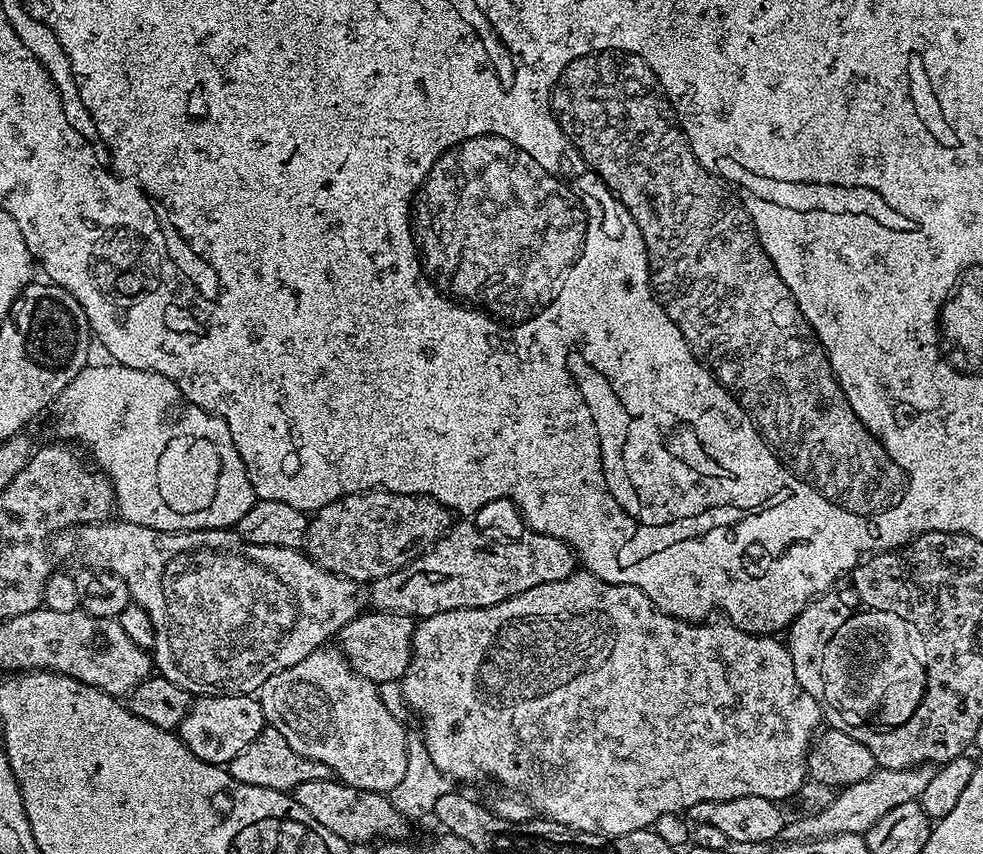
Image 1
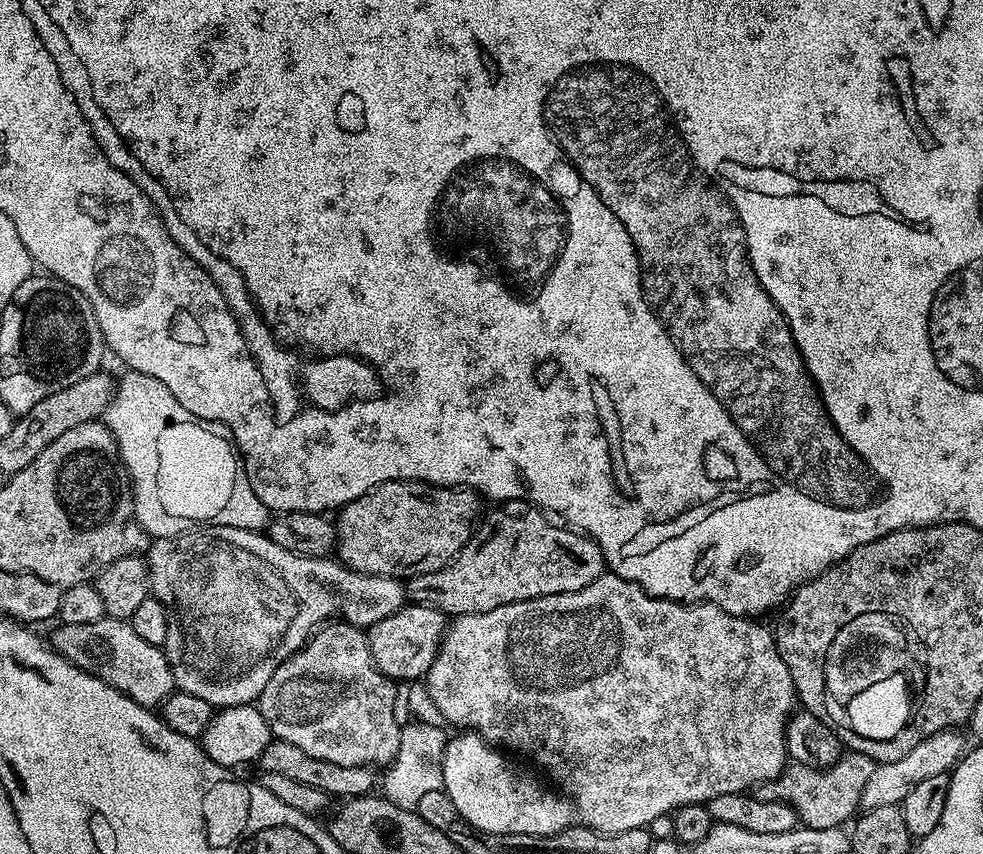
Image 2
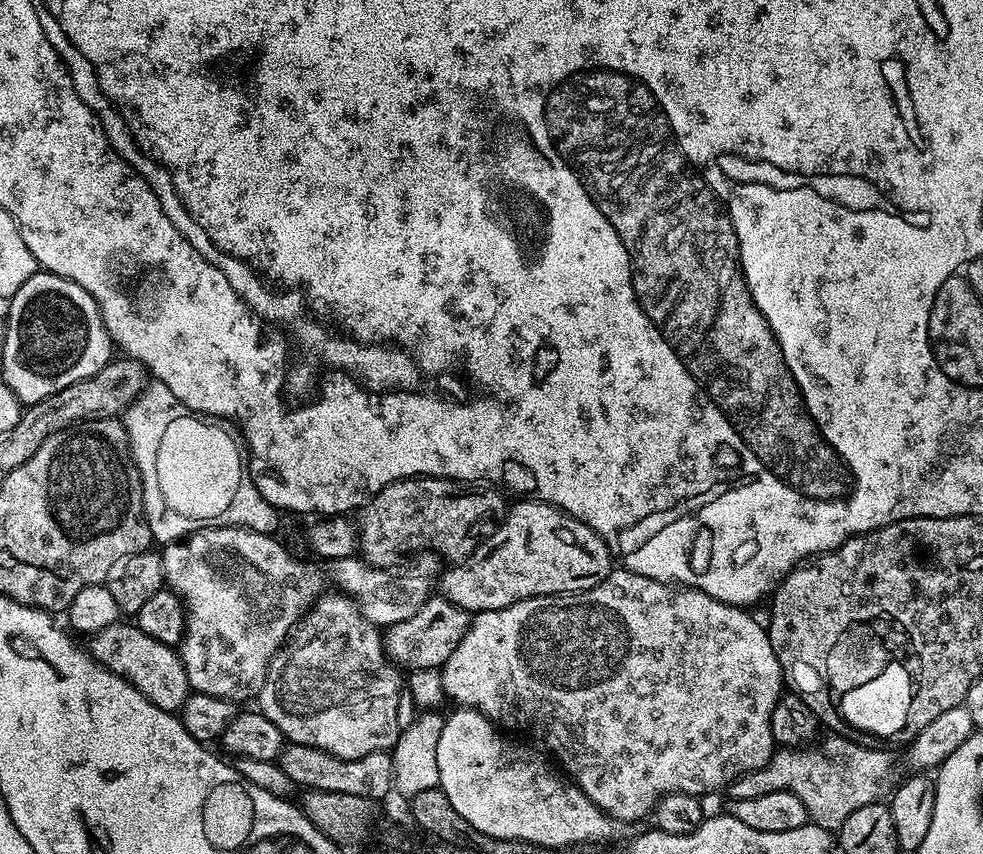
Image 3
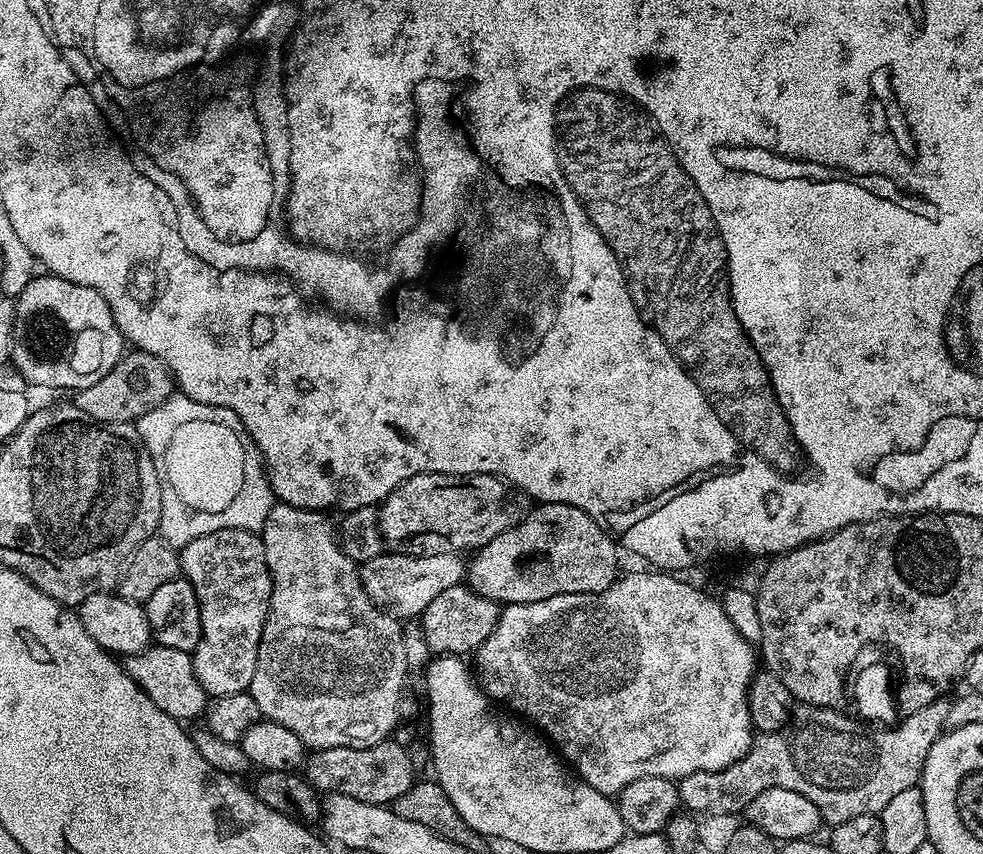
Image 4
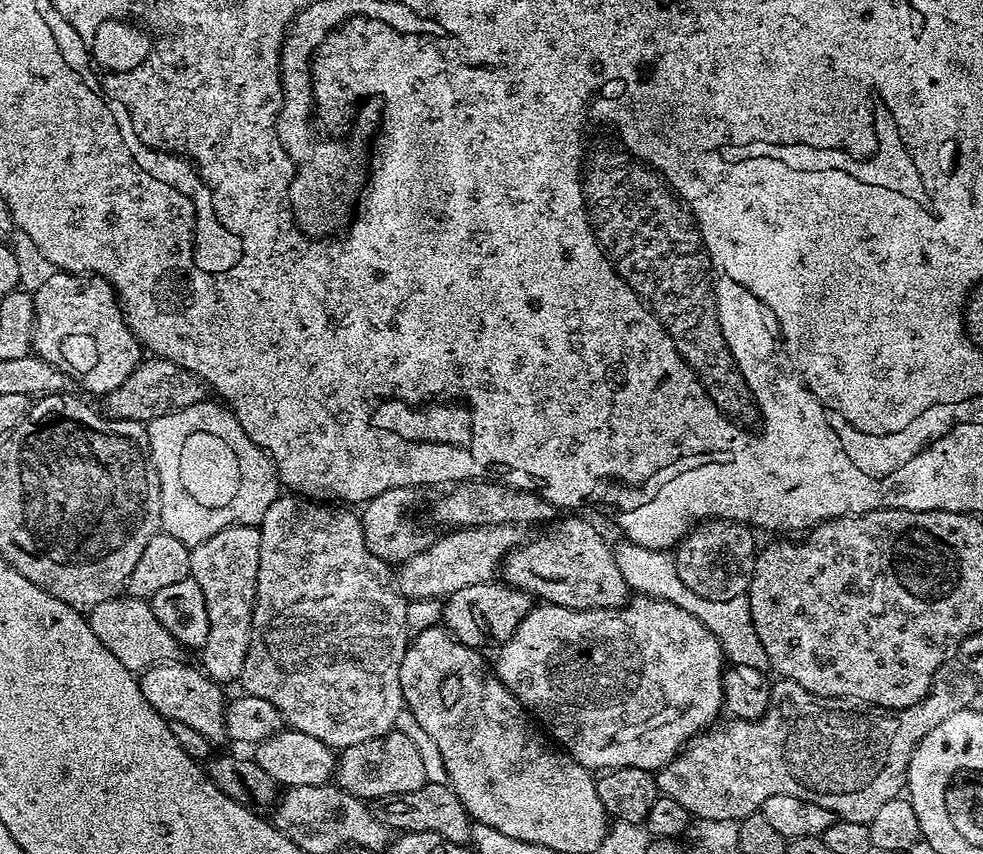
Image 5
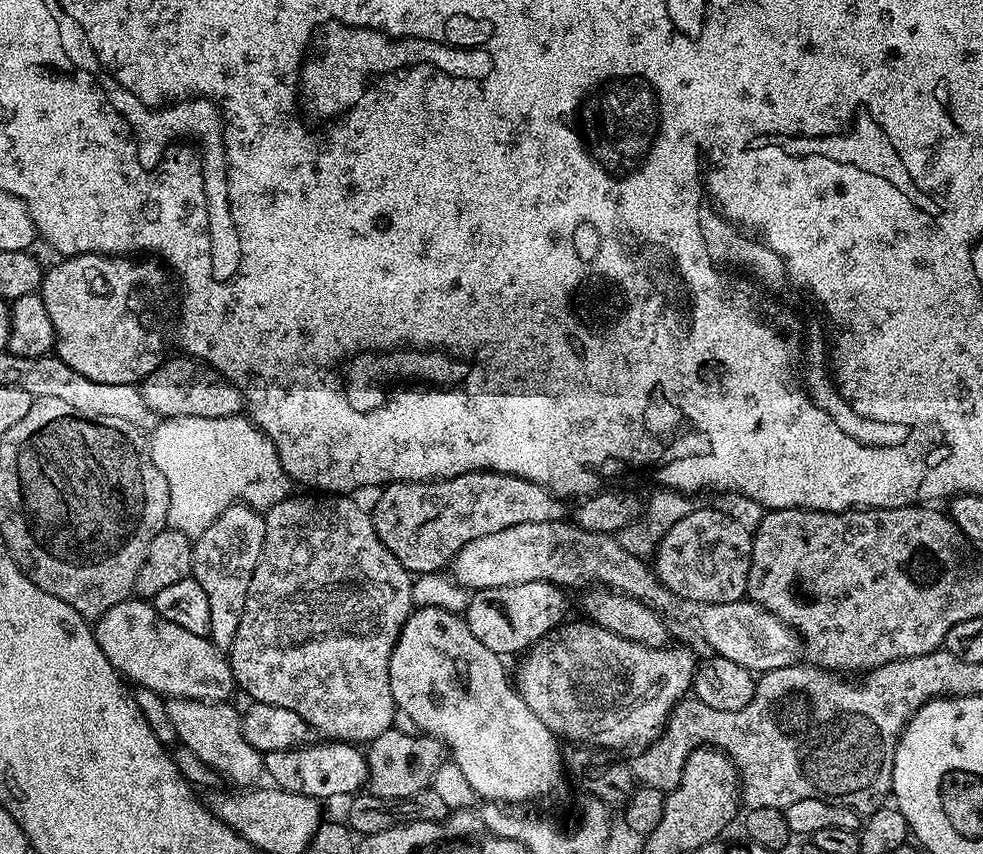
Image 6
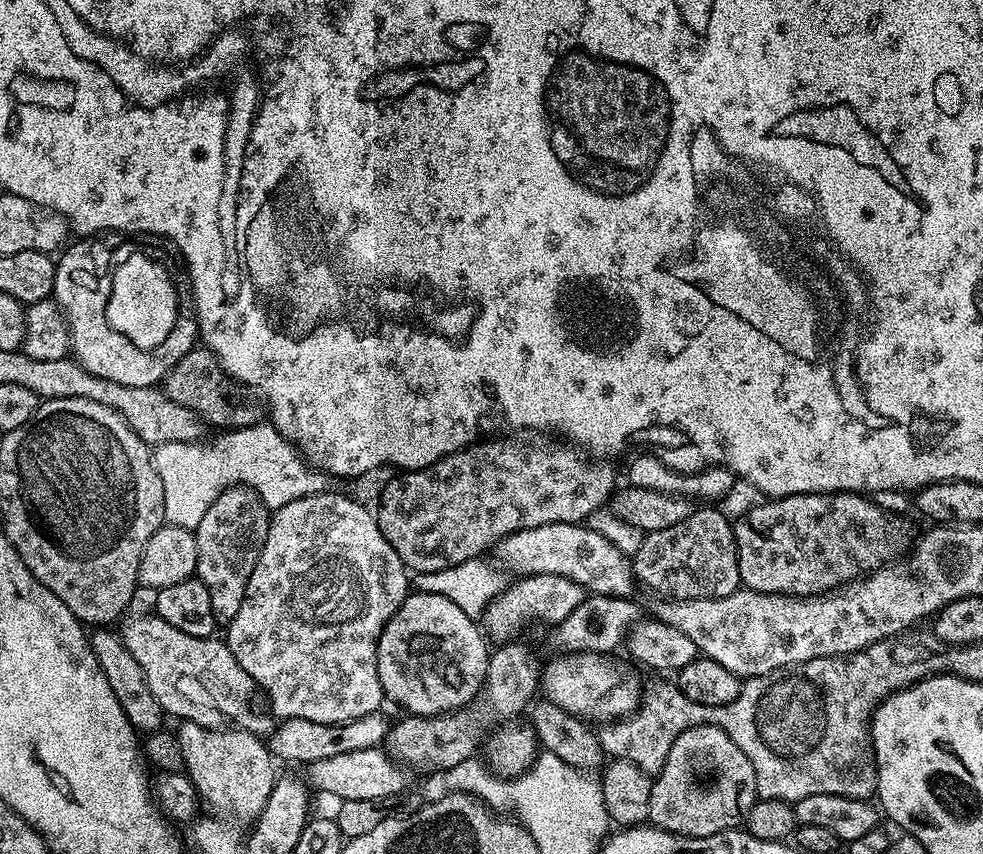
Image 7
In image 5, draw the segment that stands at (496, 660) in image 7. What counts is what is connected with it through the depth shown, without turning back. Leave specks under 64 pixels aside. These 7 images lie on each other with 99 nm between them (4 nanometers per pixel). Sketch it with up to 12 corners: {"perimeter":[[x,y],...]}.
{"perimeter":[[393,730],[339,749],[334,783],[367,802],[426,783]]}

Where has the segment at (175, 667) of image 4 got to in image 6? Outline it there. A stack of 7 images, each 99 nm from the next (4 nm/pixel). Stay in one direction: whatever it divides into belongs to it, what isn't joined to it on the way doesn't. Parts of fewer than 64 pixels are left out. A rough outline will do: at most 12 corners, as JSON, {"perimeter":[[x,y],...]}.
{"perimeter":[[176,700],[177,741],[227,783],[252,786],[264,758],[241,713],[210,700]]}

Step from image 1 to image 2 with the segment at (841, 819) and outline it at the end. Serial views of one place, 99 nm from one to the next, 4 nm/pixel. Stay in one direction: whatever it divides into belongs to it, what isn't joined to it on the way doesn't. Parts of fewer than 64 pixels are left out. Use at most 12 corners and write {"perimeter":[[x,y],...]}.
{"perimeter":[[947,728],[906,758],[876,764],[860,808],[904,803],[926,778],[951,773],[966,751]]}

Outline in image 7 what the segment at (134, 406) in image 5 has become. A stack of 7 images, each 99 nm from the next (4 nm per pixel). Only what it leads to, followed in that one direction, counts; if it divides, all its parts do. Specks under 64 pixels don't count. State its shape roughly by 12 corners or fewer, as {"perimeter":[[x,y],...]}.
{"perimeter":[[206,347],[188,351],[162,390],[216,430],[261,423],[261,397]]}

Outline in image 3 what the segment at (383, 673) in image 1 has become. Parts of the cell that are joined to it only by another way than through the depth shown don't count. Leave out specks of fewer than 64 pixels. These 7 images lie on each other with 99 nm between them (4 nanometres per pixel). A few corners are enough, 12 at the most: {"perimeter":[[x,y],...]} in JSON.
{"perimeter":[[442,594],[387,625],[384,649],[408,670],[440,670],[470,627]]}

